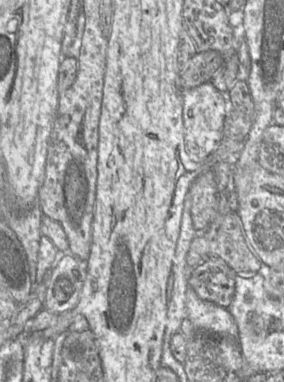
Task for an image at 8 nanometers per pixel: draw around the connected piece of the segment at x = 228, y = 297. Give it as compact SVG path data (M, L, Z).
M210 258L189 272L188 285L199 298L228 308L235 292L237 273L221 258Z

